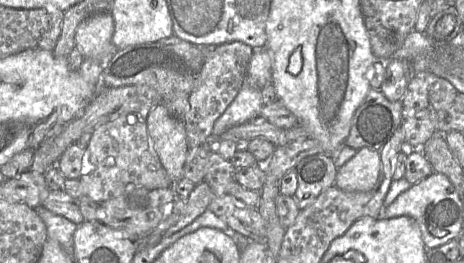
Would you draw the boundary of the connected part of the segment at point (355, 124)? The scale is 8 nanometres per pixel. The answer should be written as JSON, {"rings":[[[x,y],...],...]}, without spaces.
{"rings":[[[370,88],[352,118],[344,144],[356,150],[366,147],[379,152],[403,120],[401,101],[391,102],[380,89]]]}

